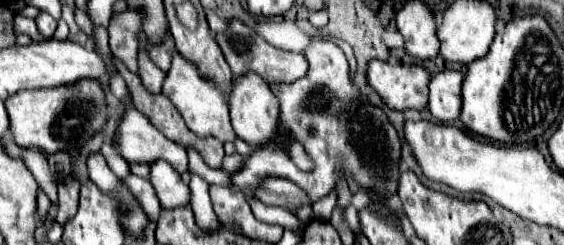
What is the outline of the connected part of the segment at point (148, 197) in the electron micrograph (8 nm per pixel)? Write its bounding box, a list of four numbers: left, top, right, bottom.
[121,174,163,222]

